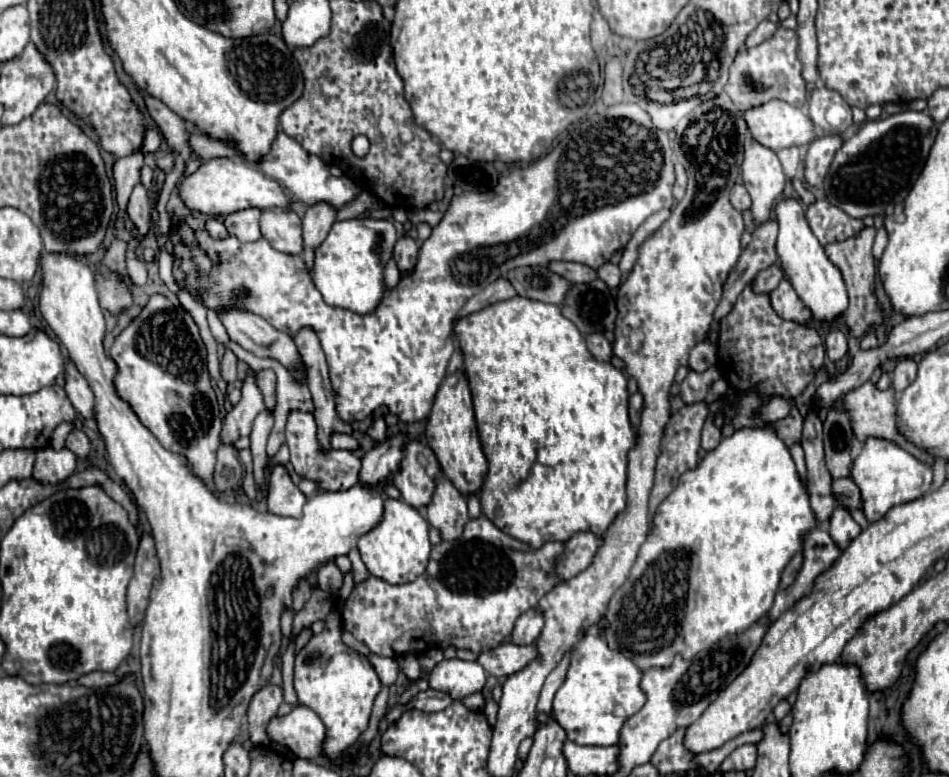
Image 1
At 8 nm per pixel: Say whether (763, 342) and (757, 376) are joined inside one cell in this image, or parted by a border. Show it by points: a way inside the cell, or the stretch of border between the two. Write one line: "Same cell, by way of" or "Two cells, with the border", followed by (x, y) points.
Same cell, by way of (757, 354)

